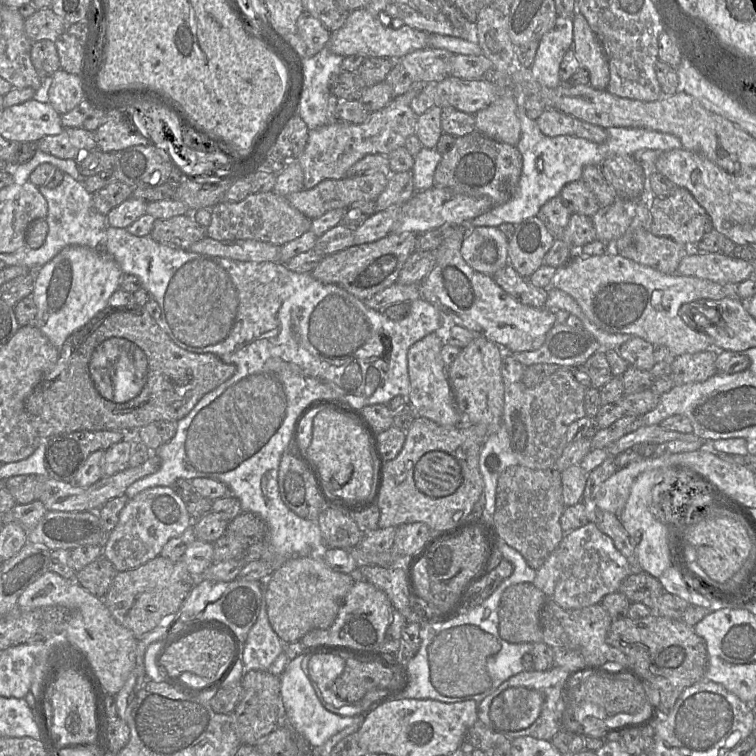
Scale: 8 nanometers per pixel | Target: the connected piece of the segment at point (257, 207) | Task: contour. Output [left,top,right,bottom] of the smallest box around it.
[206,191,312,246]

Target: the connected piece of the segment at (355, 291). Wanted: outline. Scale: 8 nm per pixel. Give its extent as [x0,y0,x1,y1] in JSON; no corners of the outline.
[311,233,416,300]

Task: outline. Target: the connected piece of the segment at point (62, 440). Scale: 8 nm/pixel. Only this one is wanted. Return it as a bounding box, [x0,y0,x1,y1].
[42,430,129,482]

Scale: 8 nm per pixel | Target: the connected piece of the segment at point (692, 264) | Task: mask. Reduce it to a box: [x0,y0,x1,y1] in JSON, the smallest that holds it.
[676,249,752,286]

